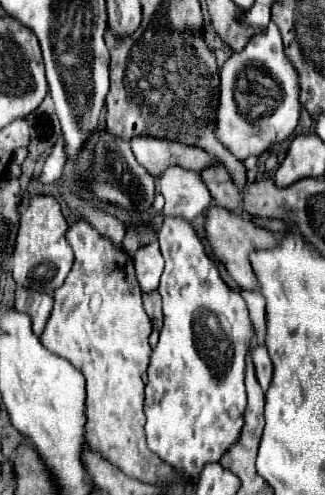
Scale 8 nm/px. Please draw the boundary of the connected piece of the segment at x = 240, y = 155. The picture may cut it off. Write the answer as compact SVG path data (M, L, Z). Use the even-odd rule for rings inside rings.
M270 22L264 34L254 36L242 52L234 52L220 68L216 136L238 160L246 160L286 140L294 132L298 118L298 74L284 54L280 30Z

